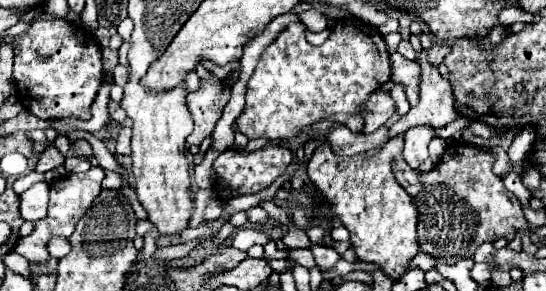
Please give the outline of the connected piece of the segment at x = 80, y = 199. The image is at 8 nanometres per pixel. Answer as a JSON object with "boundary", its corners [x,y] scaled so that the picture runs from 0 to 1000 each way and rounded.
{"boundary":[[[179,567],[165,574],[158,595],[139,595],[139,601],[125,601],[117,615],[106,615],[92,636],[92,704],[88,704],[88,739],[81,753],[70,753],[62,766],[62,794],[51,814],[40,814],[29,842],[29,869],[44,876],[51,897],[84,897],[88,890],[88,828],[95,814],[128,814],[136,801],[139,759],[158,732],[158,718],[165,711],[165,698],[179,677],[183,649],[187,649],[187,615],[194,608],[194,588]]]}

